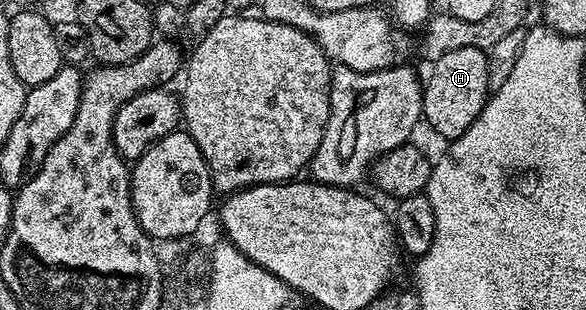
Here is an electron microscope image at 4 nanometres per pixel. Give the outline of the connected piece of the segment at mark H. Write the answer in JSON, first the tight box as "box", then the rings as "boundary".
{"box":[422,47,491,141],"boundary":[[[469,47],[444,53],[444,57],[433,60],[430,80],[427,78],[422,88],[422,114],[431,129],[443,135],[446,141],[459,139],[484,109],[491,94],[486,56],[487,52]]]}

